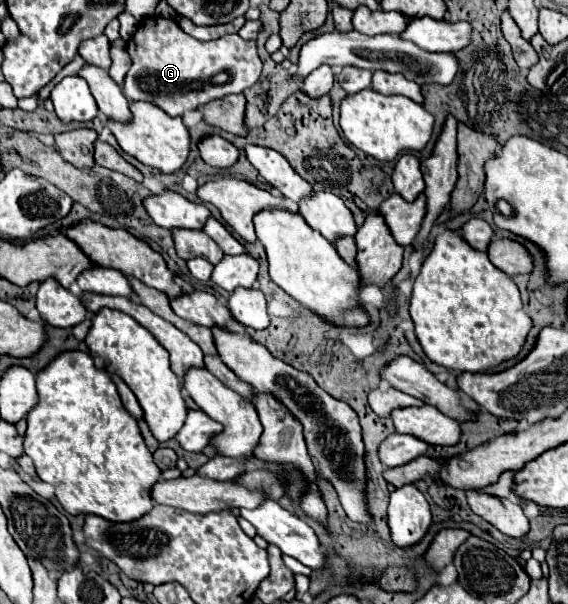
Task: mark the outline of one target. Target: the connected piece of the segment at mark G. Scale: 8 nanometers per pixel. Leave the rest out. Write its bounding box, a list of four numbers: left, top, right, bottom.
[123,17,261,117]

